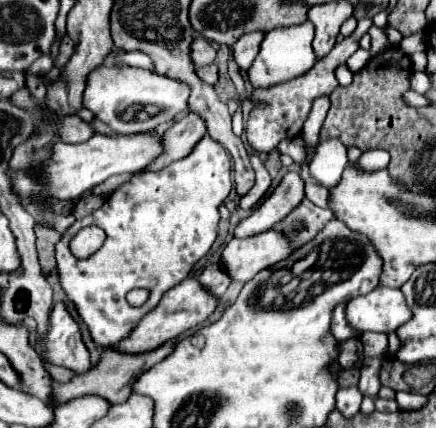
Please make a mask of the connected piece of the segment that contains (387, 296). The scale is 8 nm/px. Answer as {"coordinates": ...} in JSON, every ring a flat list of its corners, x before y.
{"coordinates":[[377,287,347,303,347,321,351,327,359,327,359,333,397,331,407,319,411,319,411,309,407,307,401,289]]}

